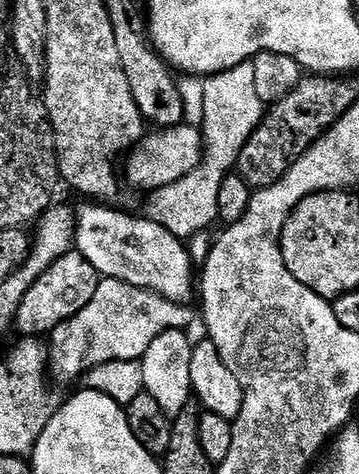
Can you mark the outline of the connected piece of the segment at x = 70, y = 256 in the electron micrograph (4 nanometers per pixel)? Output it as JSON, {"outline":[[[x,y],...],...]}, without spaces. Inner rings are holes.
{"outline":[[[78,250],[66,252],[57,262],[53,262],[33,282],[31,289],[25,294],[25,298],[19,307],[17,317],[17,328],[23,331],[23,334],[49,334],[61,322],[65,322],[89,302],[93,302],[93,294],[97,294],[97,286],[100,282],[99,271],[85,258],[85,254]]]}

